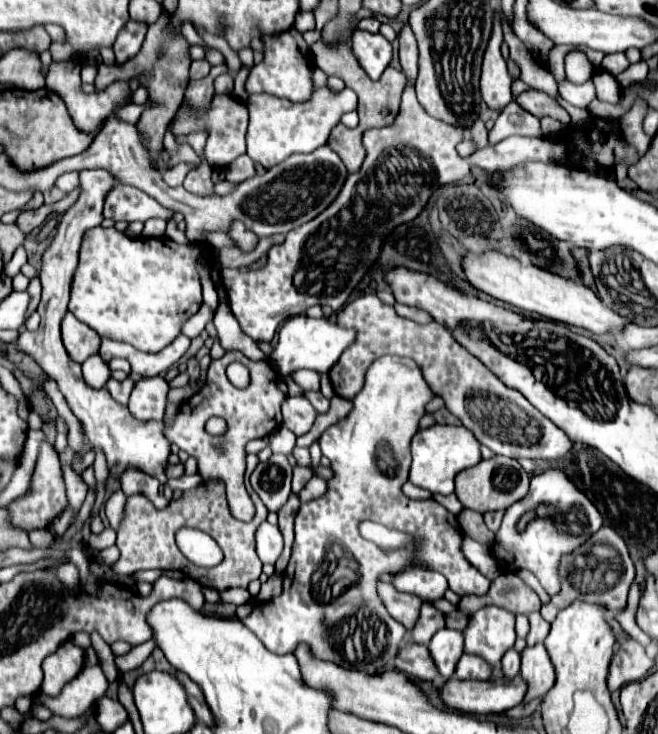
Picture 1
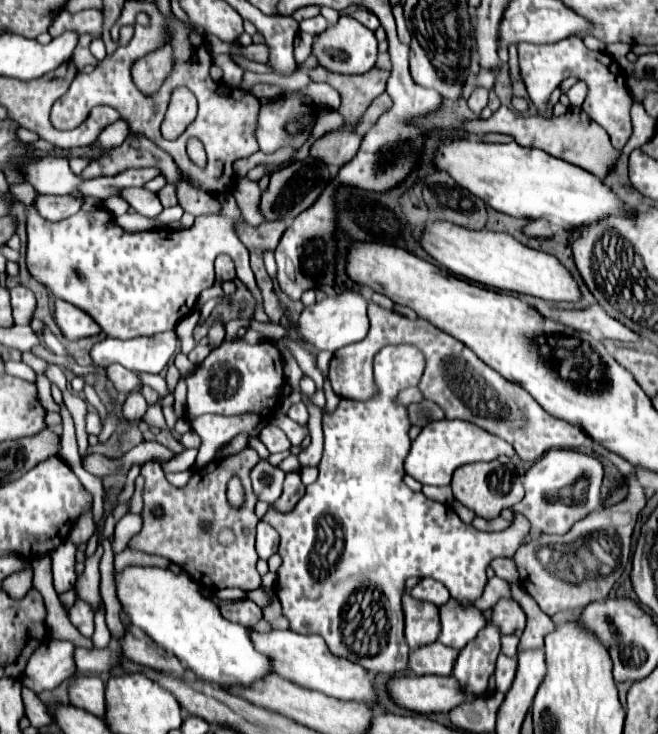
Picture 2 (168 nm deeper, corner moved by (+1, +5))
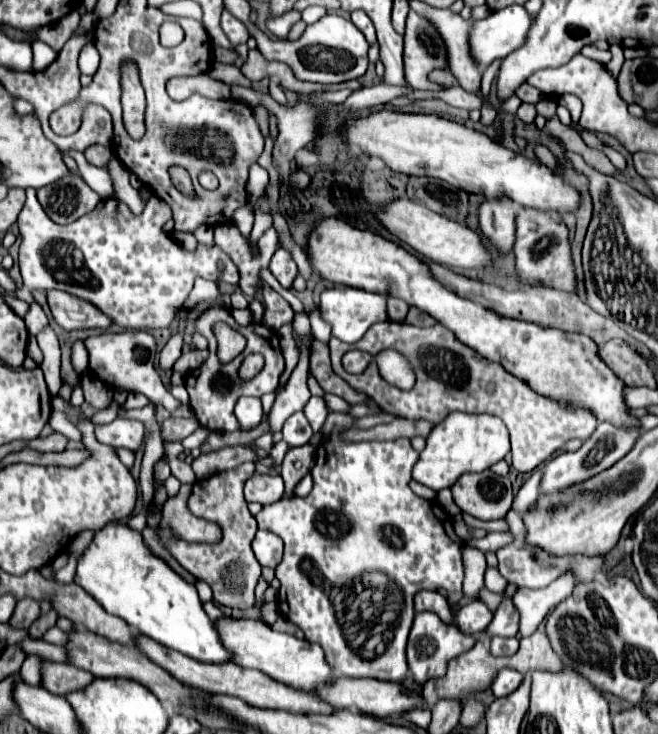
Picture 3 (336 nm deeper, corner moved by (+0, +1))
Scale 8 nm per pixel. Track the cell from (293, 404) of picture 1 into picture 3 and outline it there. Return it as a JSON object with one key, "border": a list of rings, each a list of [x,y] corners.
{"border":[[[301,411],[293,413],[293,415],[285,421],[281,433],[283,433],[283,441],[285,441],[289,447],[305,445],[305,443],[311,439],[311,435],[313,435],[311,425],[309,425],[309,421],[305,419],[305,415],[303,415]]]}

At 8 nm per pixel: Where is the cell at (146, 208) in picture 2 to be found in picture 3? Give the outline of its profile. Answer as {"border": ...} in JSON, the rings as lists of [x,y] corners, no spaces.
{"border":[[[67,151],[67,153],[73,155],[73,159],[79,165],[79,171],[83,175],[87,175],[85,181],[93,187],[93,191],[97,191],[99,195],[103,195],[103,199],[113,197],[113,183],[111,183],[111,177],[109,177],[109,171],[107,169],[93,167],[91,163],[87,163],[87,159],[83,157],[83,153],[79,153],[79,151]]]}

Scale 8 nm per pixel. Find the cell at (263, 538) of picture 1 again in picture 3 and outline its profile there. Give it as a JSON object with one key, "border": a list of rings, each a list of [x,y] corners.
{"border":[[[257,531],[253,539],[253,553],[263,567],[275,569],[283,557],[283,541],[271,531]]]}

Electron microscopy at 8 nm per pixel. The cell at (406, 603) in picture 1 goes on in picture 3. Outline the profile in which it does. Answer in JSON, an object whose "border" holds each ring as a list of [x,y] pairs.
{"border":[[[417,613],[407,643],[409,671],[419,685],[423,685],[427,679],[443,677],[447,671],[447,661],[451,661],[451,657],[459,657],[459,653],[467,653],[467,649],[471,649],[475,643],[475,637],[463,637],[455,625],[445,625],[435,613]]]}

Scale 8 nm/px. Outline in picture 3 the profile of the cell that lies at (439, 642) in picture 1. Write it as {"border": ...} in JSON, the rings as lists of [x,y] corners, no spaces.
{"border":[[[473,599],[471,603],[467,603],[465,607],[461,607],[457,613],[455,613],[455,625],[467,633],[467,635],[473,635],[477,631],[483,631],[487,629],[487,625],[491,623],[491,617],[493,613],[489,611],[489,607],[481,601],[481,599]]]}

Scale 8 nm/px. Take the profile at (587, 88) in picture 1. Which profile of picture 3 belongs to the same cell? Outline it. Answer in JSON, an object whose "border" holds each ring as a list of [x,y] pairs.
{"border":[[[561,95],[561,97],[557,99],[557,103],[569,109],[573,123],[579,121],[579,115],[581,115],[581,101],[579,101],[579,97],[575,97],[575,95]]]}

